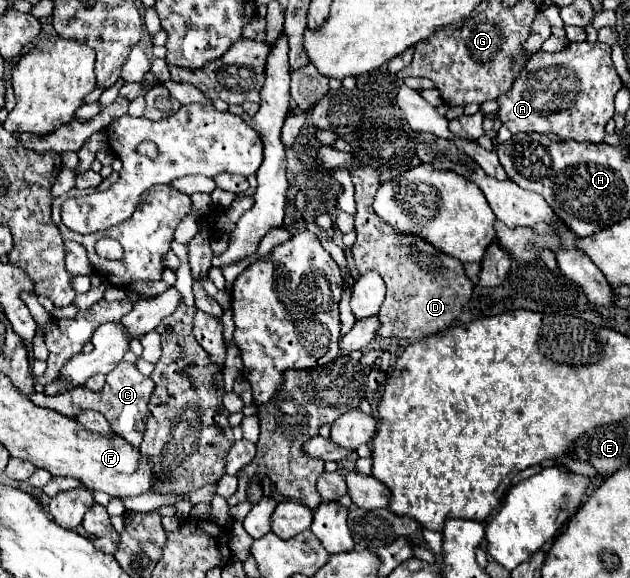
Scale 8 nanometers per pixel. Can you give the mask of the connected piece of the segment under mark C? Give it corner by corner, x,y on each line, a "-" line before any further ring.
120,362
110,374
106,374
106,384
102,390
94,392
88,388
74,388
70,392
64,394
56,394
56,396
48,396
48,394
32,394
30,400
36,406
44,406
44,408
52,408
62,416
68,418
76,418
82,410
94,410
104,414
104,418
110,422
112,430
124,438
128,444
132,444
134,450
140,448
144,430
146,430
146,416
148,416
148,398
152,396
154,390
154,382
146,376
142,376
134,364
130,362

